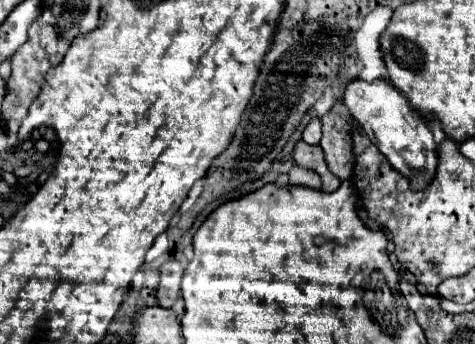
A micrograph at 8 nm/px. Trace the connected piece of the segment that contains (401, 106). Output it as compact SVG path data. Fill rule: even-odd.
M352 80L348 82L344 96L344 106L350 110L352 118L366 130L368 138L378 146L378 150L386 156L386 160L404 176L410 178L412 188L420 190L424 188L434 172L436 172L436 142L432 138L432 132L428 130L426 122L420 120L416 110L412 110L412 104L404 94L400 94L390 82L386 80ZM430 156L430 166L428 166Z

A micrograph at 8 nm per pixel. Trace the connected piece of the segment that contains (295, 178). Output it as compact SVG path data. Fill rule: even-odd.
M294 164L288 176L290 176L290 184L294 186L308 186L308 188L320 190L320 176L316 176L312 170L304 170L302 166Z

